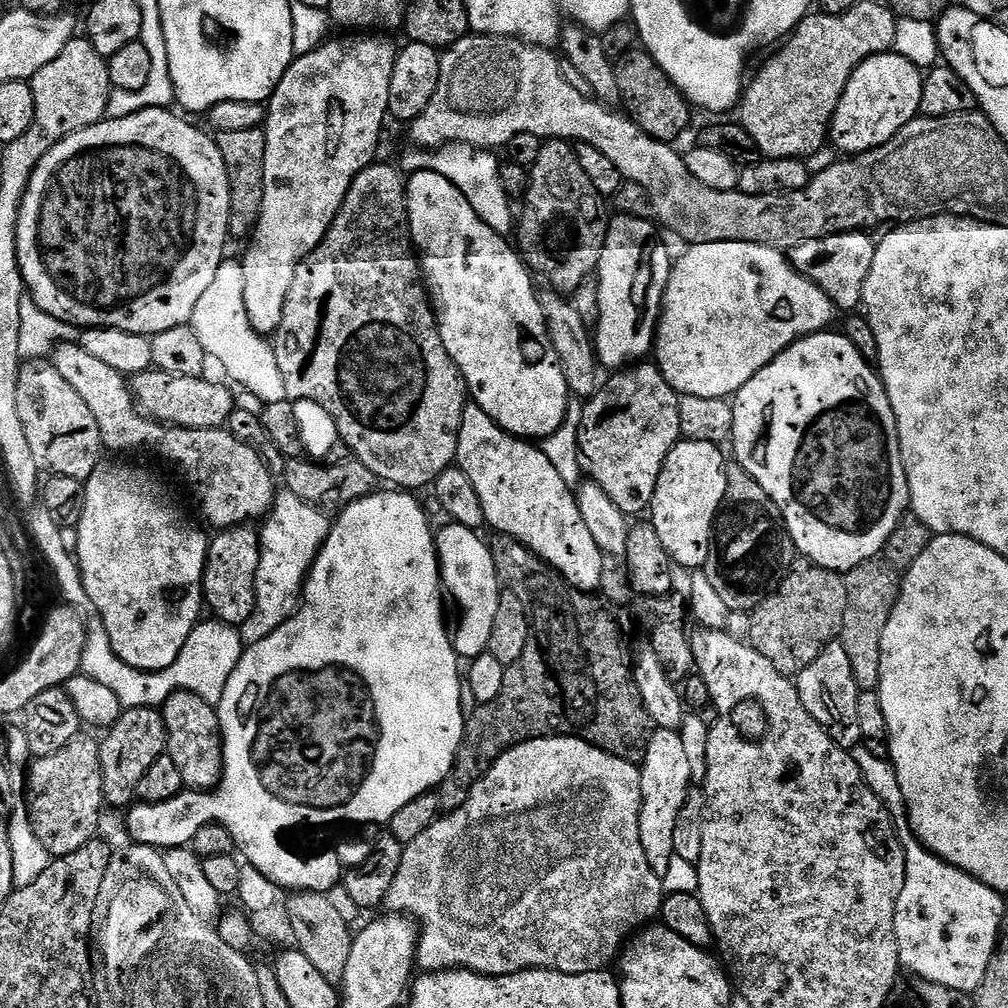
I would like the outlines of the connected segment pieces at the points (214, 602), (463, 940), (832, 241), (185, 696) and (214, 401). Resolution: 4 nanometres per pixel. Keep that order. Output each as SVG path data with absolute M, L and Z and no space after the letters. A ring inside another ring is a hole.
M255 527L225 528L211 537L208 567L204 570L204 595L211 615L224 624L239 626L254 614L256 580L260 569L260 533Z
M543 736L522 742L513 748L505 748L499 753L500 756L492 764L492 769L484 777L477 779L475 783L467 789L468 797L461 802L460 808L456 808L452 813L441 815L440 819L430 826L430 830L425 830L414 838L414 842L404 845L402 854L402 866L398 866L398 878L394 878L394 886L390 886L390 894L386 901L387 907L393 913L403 914L411 918L418 925L418 943L416 945L416 962L424 972L446 972L450 968L459 968L470 972L477 972L483 976L509 976L515 972L524 972L528 968L549 968L553 973L561 972L567 976L574 974L586 974L587 972L598 972L609 967L608 963L615 961L619 957L622 949L627 945L630 937L641 931L645 926L651 925L660 915L660 907L664 905L665 893L661 877L646 862L646 850L642 850L642 834L640 833L640 807L642 806L642 778L640 777L641 765L631 764L629 760L618 758L590 742L580 740L577 736Z
M864 230L855 232L833 232L827 236L820 236L817 240L802 242L797 248L791 249L790 259L793 267L797 268L806 279L814 282L832 300L837 309L848 312L851 308L859 309L864 299L866 278L870 274L870 266L874 266L874 254L877 241L871 240L869 233Z
M175 692L162 705L162 711L168 735L166 754L178 765L185 789L210 792L219 788L224 779L224 735L220 733L217 705L193 692Z
M149 370L130 380L132 399L143 415L173 428L224 428L232 419L238 402L227 383L215 384L204 376L183 376Z

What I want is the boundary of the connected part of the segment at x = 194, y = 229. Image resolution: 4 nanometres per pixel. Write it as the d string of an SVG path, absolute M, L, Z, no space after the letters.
M147 108L126 118L105 118L94 126L70 134L58 142L58 146L54 146L42 162L38 162L20 203L18 266L22 270L27 295L46 314L67 324L75 324L81 330L113 328L149 338L162 334L162 330L174 330L191 321L194 306L198 306L202 294L206 294L210 282L214 282L214 274L218 274L218 266L226 258L224 247L230 244L230 182L226 162L222 162L215 139L207 131L199 132L194 125L187 124L183 115L175 116L174 113L167 108Z

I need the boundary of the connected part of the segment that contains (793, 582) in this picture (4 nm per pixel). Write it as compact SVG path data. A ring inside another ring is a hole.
M803 558L797 559L782 586L778 586L778 590L770 593L750 614L752 625L748 640L752 647L758 650L758 654L762 654L762 658L770 661L770 666L774 666L774 670L778 670L786 677L795 678L802 670L806 670L806 666L810 666L810 662L814 662L814 658L818 658L818 654L822 654L822 650L828 644L839 637L847 597L844 576L841 573L831 572Z

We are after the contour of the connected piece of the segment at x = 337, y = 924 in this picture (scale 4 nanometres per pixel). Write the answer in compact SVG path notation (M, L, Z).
M293 891L289 896L292 897L286 900L286 905L294 926L295 947L302 954L306 954L306 958L310 958L310 963L322 973L326 982L343 985L346 962L350 958L354 939L353 929L337 913L327 894Z

